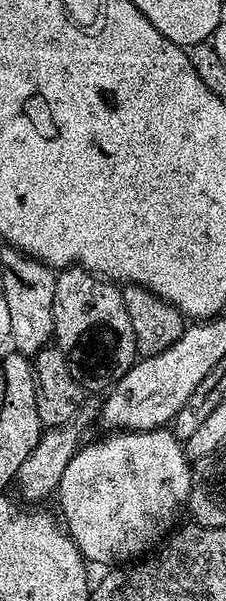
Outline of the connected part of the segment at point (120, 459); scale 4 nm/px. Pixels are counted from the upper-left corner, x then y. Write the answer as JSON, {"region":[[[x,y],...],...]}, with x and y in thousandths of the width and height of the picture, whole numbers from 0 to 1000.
{"region":[[[757,714],[496,719],[447,735],[358,740],[292,772],[257,810],[279,874],[394,937],[549,938],[659,920],[765,880],[761,860],[832,834],[850,785],[801,730]]]}

